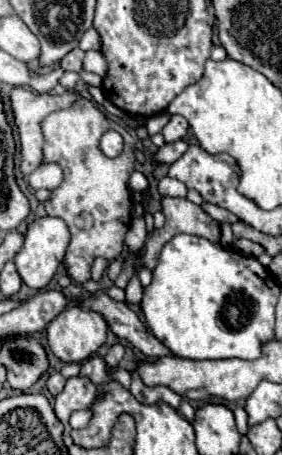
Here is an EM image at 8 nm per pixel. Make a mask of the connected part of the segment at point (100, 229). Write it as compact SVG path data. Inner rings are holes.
M77 98L77 102L67 110L49 114L41 122L41 128L45 136L45 162L55 162L63 170L63 182L51 190L51 198L45 202L45 208L47 214L59 216L67 222L71 230L71 246L63 264L75 282L85 282L91 278L91 262L97 256L119 258L123 250L133 208L127 182L135 168L135 140L125 126L105 118L95 104L85 98ZM107 130L119 132L125 140L123 152L115 158L107 158L99 148L99 140Z

